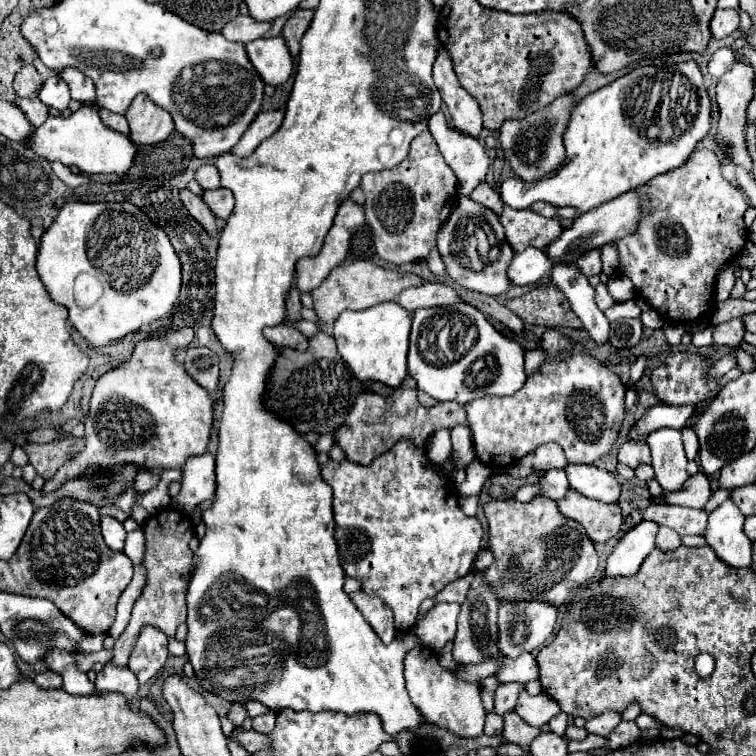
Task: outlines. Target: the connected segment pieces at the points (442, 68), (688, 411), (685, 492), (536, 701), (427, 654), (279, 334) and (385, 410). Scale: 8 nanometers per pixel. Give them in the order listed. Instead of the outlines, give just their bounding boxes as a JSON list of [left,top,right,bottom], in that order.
[[433,50,483,138],[627,406,693,442],[663,472,711,508],[515,690,561,726],[405,644,485,738],[263,326,307,350],[335,378,465,464]]

